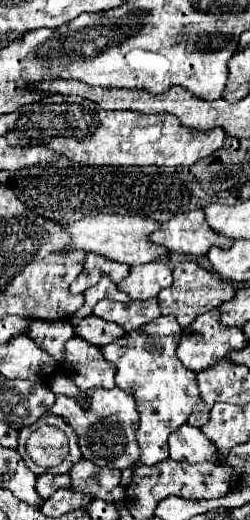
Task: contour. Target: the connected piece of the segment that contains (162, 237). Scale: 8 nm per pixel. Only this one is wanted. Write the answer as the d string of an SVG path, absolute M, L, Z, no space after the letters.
M195 209L183 215L175 215L175 219L163 223L163 229L151 235L153 243L167 247L171 253L187 253L187 255L207 255L213 245L223 249L231 247L233 241L215 233L207 221L205 211Z

